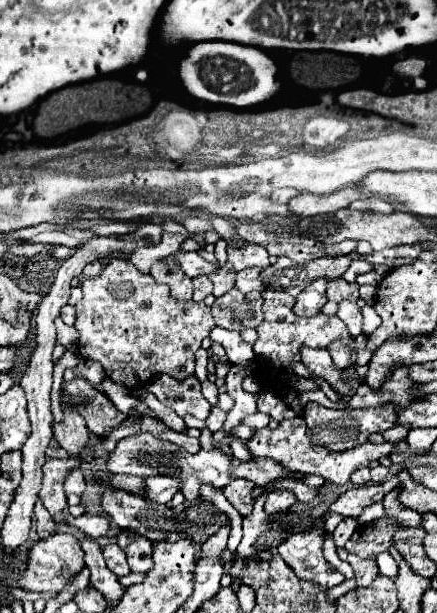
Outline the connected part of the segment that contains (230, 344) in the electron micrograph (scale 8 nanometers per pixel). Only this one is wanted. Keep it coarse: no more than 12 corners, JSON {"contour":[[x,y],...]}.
{"contour":[[214,327],[210,339],[226,349],[234,365],[254,361],[252,345],[238,331]]}

